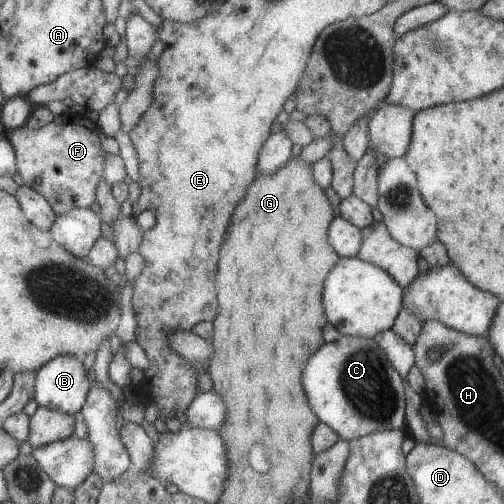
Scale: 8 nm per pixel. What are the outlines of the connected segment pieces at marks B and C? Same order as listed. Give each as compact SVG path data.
M59 354L35 371L33 400L63 414L79 414L90 383L82 361L71 354Z
M341 335L333 342L323 344L313 356L307 358L301 370L301 388L313 414L329 426L339 439L348 441L383 430L401 428L406 421L403 379L373 339Z

